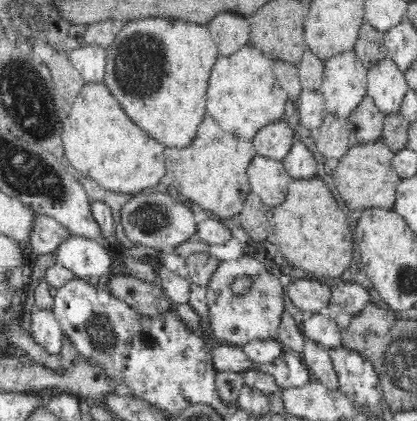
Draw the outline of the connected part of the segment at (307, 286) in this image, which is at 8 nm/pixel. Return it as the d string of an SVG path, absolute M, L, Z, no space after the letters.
M297 278L287 285L291 302L302 312L319 313L330 303L331 289L325 279Z

